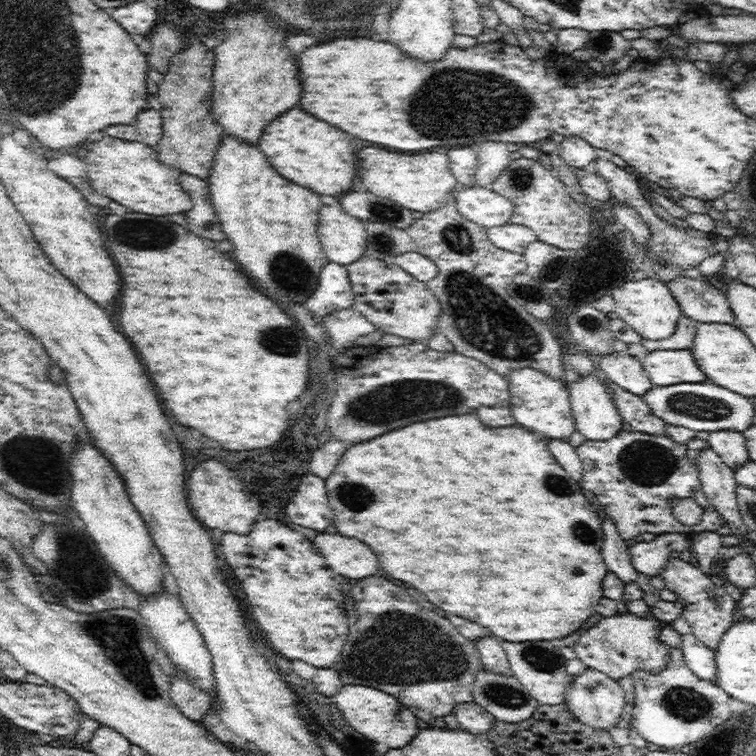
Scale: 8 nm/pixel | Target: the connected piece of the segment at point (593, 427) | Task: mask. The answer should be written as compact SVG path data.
M596 370L587 376L580 376L576 382L569 384L568 387L571 391L570 403L575 419L575 428L584 435L584 438L591 441L603 441L614 437L626 427L622 417L618 414L618 408L614 406L612 391L608 389Z

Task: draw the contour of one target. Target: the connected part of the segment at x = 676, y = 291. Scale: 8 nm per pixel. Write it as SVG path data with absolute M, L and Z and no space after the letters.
M680 275L668 281L667 287L678 301L682 314L699 323L735 324L726 293L702 276L694 279Z

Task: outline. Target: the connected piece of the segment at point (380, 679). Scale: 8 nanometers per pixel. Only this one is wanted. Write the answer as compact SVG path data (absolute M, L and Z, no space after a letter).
M368 576L354 584L352 588L354 600L358 602L360 620L356 624L356 632L352 634L352 650L350 654L342 654L338 658L340 679L344 685L357 684L382 690L396 697L420 722L429 725L433 718L453 714L454 707L461 702L473 702L471 686L476 674L482 668L480 655L475 642L467 639L452 626L446 618L426 610L414 602L402 586L386 578Z

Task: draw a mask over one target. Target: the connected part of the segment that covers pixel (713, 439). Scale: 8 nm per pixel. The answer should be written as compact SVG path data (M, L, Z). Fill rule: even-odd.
M719 431L706 435L709 446L734 473L749 462L748 450L742 433Z

